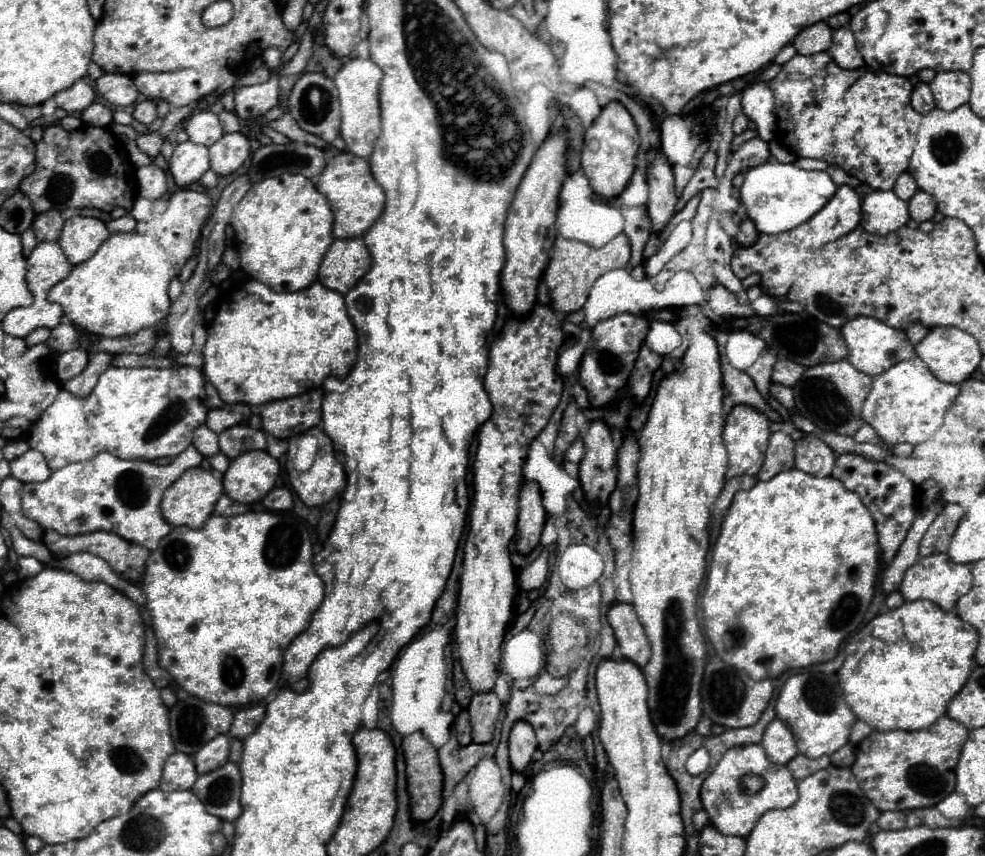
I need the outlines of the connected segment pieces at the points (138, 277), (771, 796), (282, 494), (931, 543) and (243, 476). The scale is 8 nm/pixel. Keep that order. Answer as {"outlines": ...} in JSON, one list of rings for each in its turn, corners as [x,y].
{"outlines":[[[[136,232],[114,234],[90,260],[76,264],[70,276],[50,290],[48,300],[60,304],[74,326],[98,336],[116,338],[134,334],[134,330],[146,326],[156,326],[166,318],[170,308],[168,284],[174,276],[176,268],[166,264],[154,238]]],[[[760,744],[730,748],[702,784],[702,806],[722,834],[746,838],[758,818],[772,808],[790,808],[798,800],[796,780],[786,766],[772,764]]],[[[274,488],[264,500],[262,500],[264,508],[270,512],[284,512],[290,510],[294,500],[292,500],[292,492],[286,488]]],[[[946,504],[942,508],[942,512],[936,516],[936,520],[928,526],[922,544],[920,544],[920,556],[926,554],[938,554],[938,552],[946,552],[950,538],[962,518],[964,510],[958,504]]],[[[254,450],[238,456],[224,472],[226,494],[240,504],[262,500],[278,478],[280,464],[266,450]]]]}

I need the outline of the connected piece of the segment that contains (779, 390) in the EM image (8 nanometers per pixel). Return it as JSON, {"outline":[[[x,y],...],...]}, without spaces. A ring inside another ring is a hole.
{"outline":[[[772,382],[772,384],[770,384],[770,394],[772,394],[778,402],[782,402],[788,410],[794,410],[794,394],[792,394],[792,388]]]}

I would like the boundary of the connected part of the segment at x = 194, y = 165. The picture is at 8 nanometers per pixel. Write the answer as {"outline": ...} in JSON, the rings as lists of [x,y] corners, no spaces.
{"outline":[[[182,142],[174,148],[170,160],[170,174],[178,186],[190,186],[200,180],[200,176],[210,168],[208,148],[194,142]]]}

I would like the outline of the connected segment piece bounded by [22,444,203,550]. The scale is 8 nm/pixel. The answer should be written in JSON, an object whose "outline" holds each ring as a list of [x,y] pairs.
{"outline":[[[193,444],[178,454],[168,466],[140,460],[122,460],[102,452],[94,458],[94,472],[80,482],[66,478],[66,468],[60,468],[44,482],[24,484],[22,510],[24,516],[36,520],[44,530],[56,530],[64,536],[106,530],[122,536],[128,542],[156,550],[158,542],[172,530],[172,526],[160,514],[160,500],[164,490],[188,468],[199,467],[202,460],[203,456]]]}

